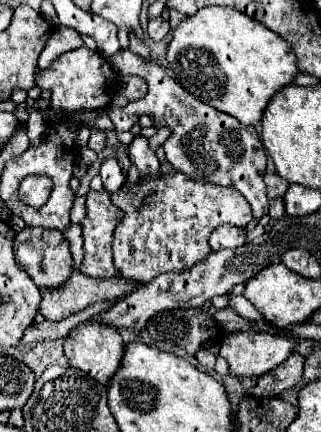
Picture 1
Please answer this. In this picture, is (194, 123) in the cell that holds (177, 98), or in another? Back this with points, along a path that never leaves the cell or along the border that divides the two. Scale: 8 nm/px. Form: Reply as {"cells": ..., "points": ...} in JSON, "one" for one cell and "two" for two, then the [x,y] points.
{"cells":"one","points":[[183,114]]}

